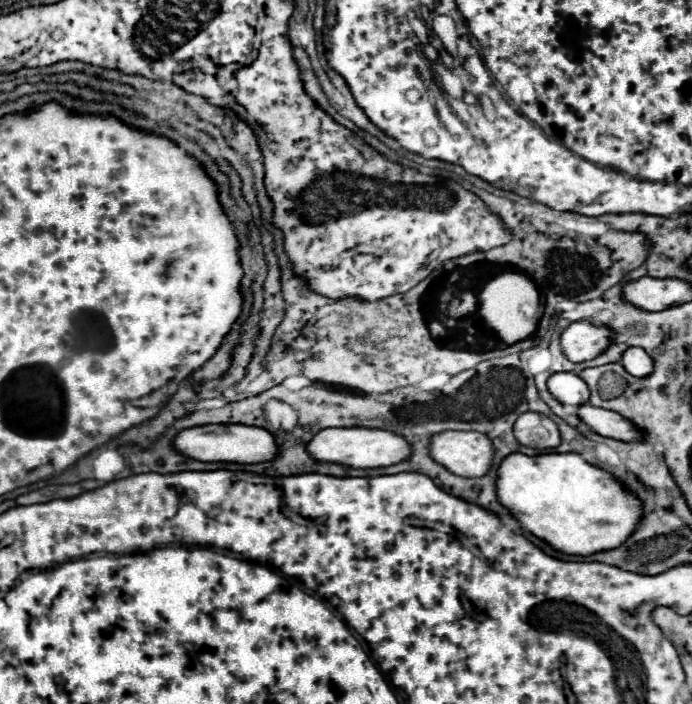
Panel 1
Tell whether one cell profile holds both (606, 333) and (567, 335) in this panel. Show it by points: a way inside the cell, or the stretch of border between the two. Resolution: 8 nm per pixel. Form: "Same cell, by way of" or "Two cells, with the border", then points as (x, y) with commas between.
Same cell, by way of (586, 339)

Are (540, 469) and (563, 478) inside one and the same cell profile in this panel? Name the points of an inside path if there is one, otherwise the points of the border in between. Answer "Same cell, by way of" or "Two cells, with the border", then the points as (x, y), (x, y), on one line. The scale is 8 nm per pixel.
Same cell, by way of (551, 468)

